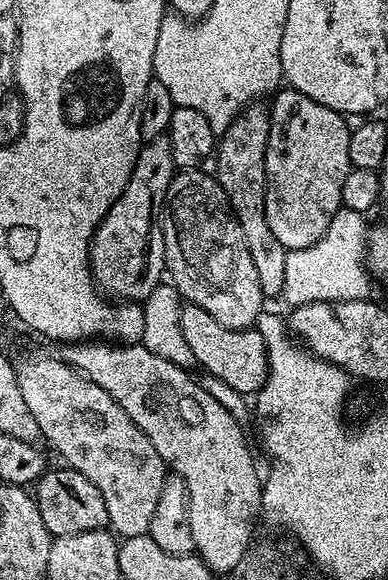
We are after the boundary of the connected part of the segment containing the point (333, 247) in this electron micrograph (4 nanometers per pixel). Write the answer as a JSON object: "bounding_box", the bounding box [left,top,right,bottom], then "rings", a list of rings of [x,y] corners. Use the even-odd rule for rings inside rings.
{"bounding_box":[280,209,372,307],"rings":[[[338,209],[332,223],[316,243],[303,249],[292,249],[284,263],[284,285],[280,294],[290,307],[313,301],[360,301],[369,295],[372,278],[366,267],[366,234],[368,221],[351,209]]]}

